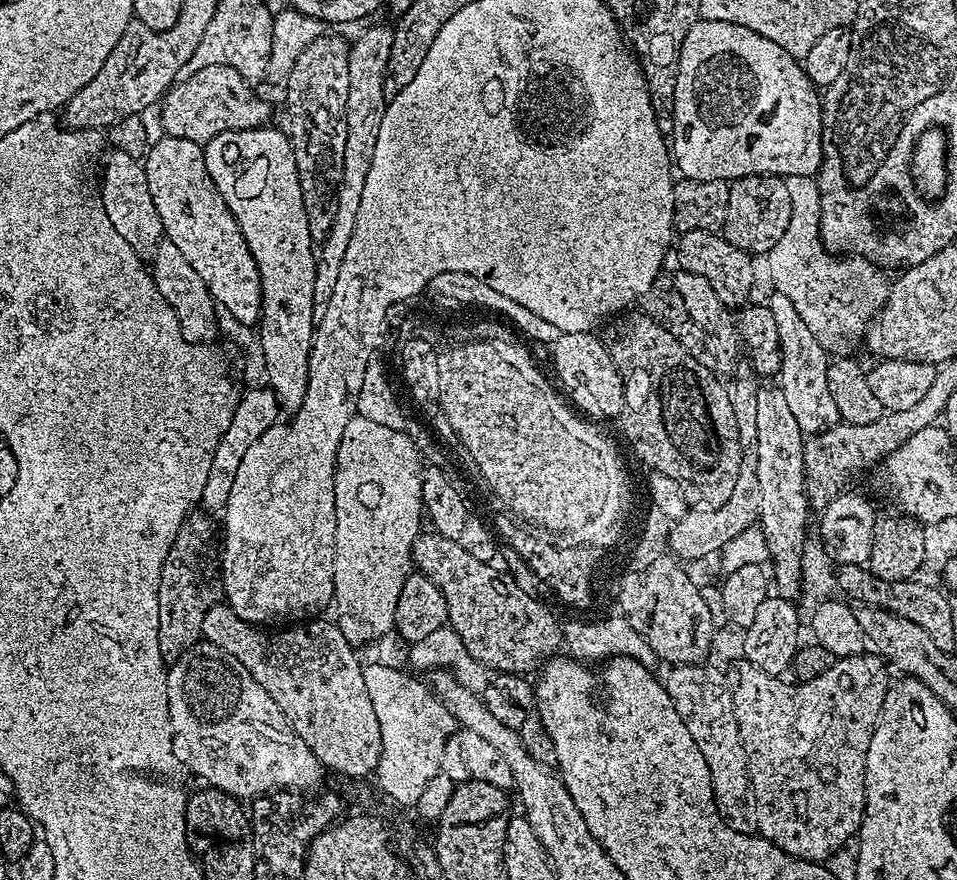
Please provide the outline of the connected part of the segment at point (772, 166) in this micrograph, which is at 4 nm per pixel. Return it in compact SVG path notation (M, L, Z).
M698 18L690 30L686 30L686 38L682 42L682 50L678 58L678 78L674 90L674 110L672 111L672 130L670 133L670 155L674 168L685 180L727 180L729 182L743 176L811 176L820 171L824 160L822 154L822 96L808 75L804 73L804 65L795 56L791 56L778 42L770 42L762 34L750 30L746 26L738 26L734 22L718 22Z

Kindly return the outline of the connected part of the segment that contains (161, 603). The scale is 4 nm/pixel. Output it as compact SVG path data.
M200 510L189 512L182 522L170 554L162 566L162 578L158 582L158 642L160 652L166 658L175 658L190 646L199 644L202 639L202 622L206 619L206 610L210 610L224 600L224 578L220 571L221 541L218 539L218 524L211 515Z

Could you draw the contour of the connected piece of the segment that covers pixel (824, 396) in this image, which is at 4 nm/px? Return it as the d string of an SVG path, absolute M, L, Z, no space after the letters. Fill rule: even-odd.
M776 294L767 305L774 314L774 322L778 322L778 342L782 346L782 362L778 373L778 387L786 394L786 403L798 426L805 434L824 432L835 424L841 423L838 406L834 404L834 394L830 394L828 381L828 365L830 356L826 349L810 334L810 326L802 322L802 314L794 310L794 302L790 298Z

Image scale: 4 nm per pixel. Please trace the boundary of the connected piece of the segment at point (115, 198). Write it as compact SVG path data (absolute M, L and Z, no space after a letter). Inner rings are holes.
M109 151L102 160L98 187L102 206L106 206L106 214L114 225L114 232L122 234L122 238L130 242L141 258L151 258L165 235L162 218L158 218L158 209L154 207L154 198L150 198L150 186L146 183L143 163L130 158L130 154L125 152Z

